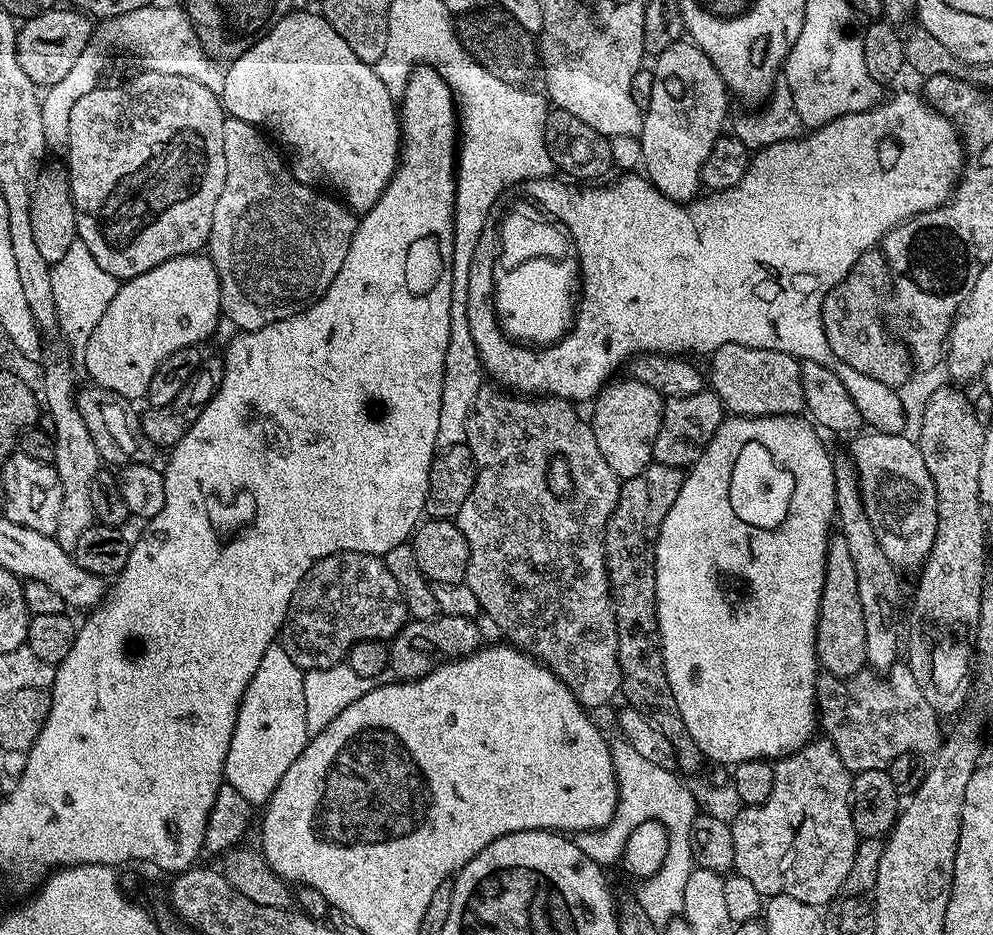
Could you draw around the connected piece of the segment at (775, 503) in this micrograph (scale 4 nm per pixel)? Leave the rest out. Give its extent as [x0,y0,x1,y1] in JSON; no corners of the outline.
[726,444,796,529]

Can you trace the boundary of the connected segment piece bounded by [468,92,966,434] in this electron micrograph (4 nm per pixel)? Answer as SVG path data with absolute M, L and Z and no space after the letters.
M900 92L897 96L892 96L885 99L883 102L876 105L875 108L867 108L865 112L855 112L854 114L846 114L834 118L830 123L824 124L821 128L809 131L807 134L801 135L795 140L787 140L786 142L778 142L771 144L765 148L760 148L759 151L751 157L746 174L742 178L742 182L738 182L738 186L730 186L725 192L709 191L707 194L701 195L691 201L691 203L676 203L671 198L666 197L652 184L652 181L644 174L624 174L621 180L616 180L613 184L608 184L605 188L596 188L600 186L577 186L572 182L565 182L563 179L556 180L557 178L549 178L547 180L540 180L540 196L544 196L544 204L548 204L548 208L552 208L552 212L564 212L564 220L568 220L568 224L572 224L572 232L576 232L576 240L580 240L580 252L584 252L584 272L588 272L588 300L578 300L578 303L584 307L584 316L577 316L580 320L580 325L576 326L576 336L568 336L568 340L559 340L558 346L553 346L551 349L533 354L527 354L521 347L510 347L509 344L504 344L504 340L500 340L500 335L496 332L496 328L492 328L492 304L488 304L488 292L498 292L498 286L493 282L492 276L480 276L480 251L474 250L474 262L470 262L470 282L468 283L468 321L470 322L470 334L474 334L474 346L478 346L478 354L480 361L484 364L485 373L491 379L498 382L506 382L507 384L517 384L522 386L525 390L534 390L535 392L560 392L562 397L568 402L574 400L588 400L587 402L595 401L596 397L600 395L602 389L613 379L612 376L616 372L616 367L627 365L636 353L639 352L656 352L667 354L688 354L684 352L705 352L711 354L716 352L722 346L727 344L741 344L742 346L750 346L751 348L761 348L762 350L778 350L782 354L790 354L796 357L797 360L803 362L809 360L810 362L818 362L818 366L826 366L830 370L834 370L834 374L838 374L838 378L842 378L842 386L846 386L846 392L850 394L850 398L854 398L854 406L858 406L860 411L861 421L869 429L877 432L895 432L897 434L903 433L904 428L904 404L900 401L901 393L895 388L886 386L886 382L878 382L876 378L870 378L866 374L862 374L858 370L854 370L854 366L846 366L846 362L842 362L834 354L834 350L830 346L830 342L824 333L824 323L822 322L822 306L826 294L830 291L835 284L840 283L845 276L850 274L850 270L854 266L854 262L858 262L858 258L862 258L862 254L873 251L883 241L884 236L891 228L897 228L898 225L903 224L905 220L909 220L912 216L917 216L919 212L929 212L935 208L940 208L947 204L952 199L952 193L956 191L956 185L960 183L960 178L964 170L964 146L962 137L955 124L951 120L945 118L941 112L937 112L931 104L927 103L923 95L912 92Z

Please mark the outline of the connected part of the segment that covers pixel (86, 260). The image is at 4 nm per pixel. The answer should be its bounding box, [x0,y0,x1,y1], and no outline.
[52,239,121,350]

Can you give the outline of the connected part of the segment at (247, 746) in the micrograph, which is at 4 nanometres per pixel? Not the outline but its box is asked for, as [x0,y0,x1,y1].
[224,642,310,806]

